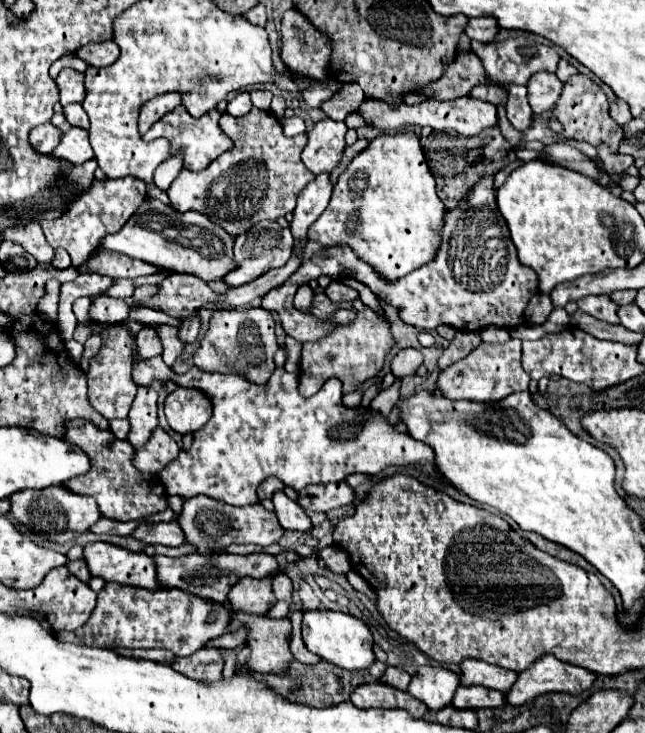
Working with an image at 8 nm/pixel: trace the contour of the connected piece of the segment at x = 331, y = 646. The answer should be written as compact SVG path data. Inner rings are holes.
M305 611L303 615L303 641L309 651L317 653L321 659L347 669L347 671L357 671L357 669L367 669L375 663L375 651L373 651L373 635L367 627L367 623L359 617L353 617L349 613L339 613L339 611Z

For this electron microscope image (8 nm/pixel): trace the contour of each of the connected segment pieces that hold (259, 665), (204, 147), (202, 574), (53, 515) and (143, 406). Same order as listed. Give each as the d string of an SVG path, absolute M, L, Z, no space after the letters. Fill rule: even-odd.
M233 611L229 629L237 629L239 625L245 625L249 629L247 645L251 647L251 657L247 665L263 675L287 673L287 665L293 659L289 651L291 621L245 615Z
M177 105L171 113L163 115L149 133L143 135L143 139L151 141L151 139L157 139L157 137L165 137L171 141L171 147L173 151L183 151L185 155L185 169L191 169L191 171L201 171L205 169L215 157L219 157L221 153L229 151L233 147L233 141L219 129L219 117L221 113L217 109L213 109L211 113L205 113L203 117L191 117L187 113L187 109L183 109L183 105Z
M221 553L215 557L201 557L201 555L185 555L181 561L175 561L173 557L163 557L155 555L153 557L155 567L157 567L157 579L161 587L179 587L185 589L187 593L195 593L205 599L213 601L227 601L229 589L243 577L267 577L279 571L279 563L273 555L269 553L259 553L259 555L229 555Z
M51 487L43 491L23 491L23 493L11 495L9 501L11 501L9 513L15 517L15 521L19 521L27 529L41 535L47 535L53 531L73 531L81 535L101 519L97 503L91 497L71 493L65 487Z
M139 387L129 411L131 431L127 441L131 445L145 445L151 437L151 429L157 427L157 391L151 387Z

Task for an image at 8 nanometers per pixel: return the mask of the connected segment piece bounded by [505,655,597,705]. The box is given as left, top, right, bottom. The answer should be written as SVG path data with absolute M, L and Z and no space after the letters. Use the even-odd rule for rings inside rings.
M545 655L529 669L519 673L519 679L505 697L509 705L523 705L525 701L545 693L579 695L583 691L589 691L595 679L597 675L583 667L569 665L557 657Z

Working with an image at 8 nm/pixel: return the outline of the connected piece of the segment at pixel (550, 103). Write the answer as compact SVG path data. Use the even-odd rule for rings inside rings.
M535 73L529 83L529 105L533 113L541 115L555 107L555 101L559 101L559 93L563 93L563 83L555 77L555 73Z

